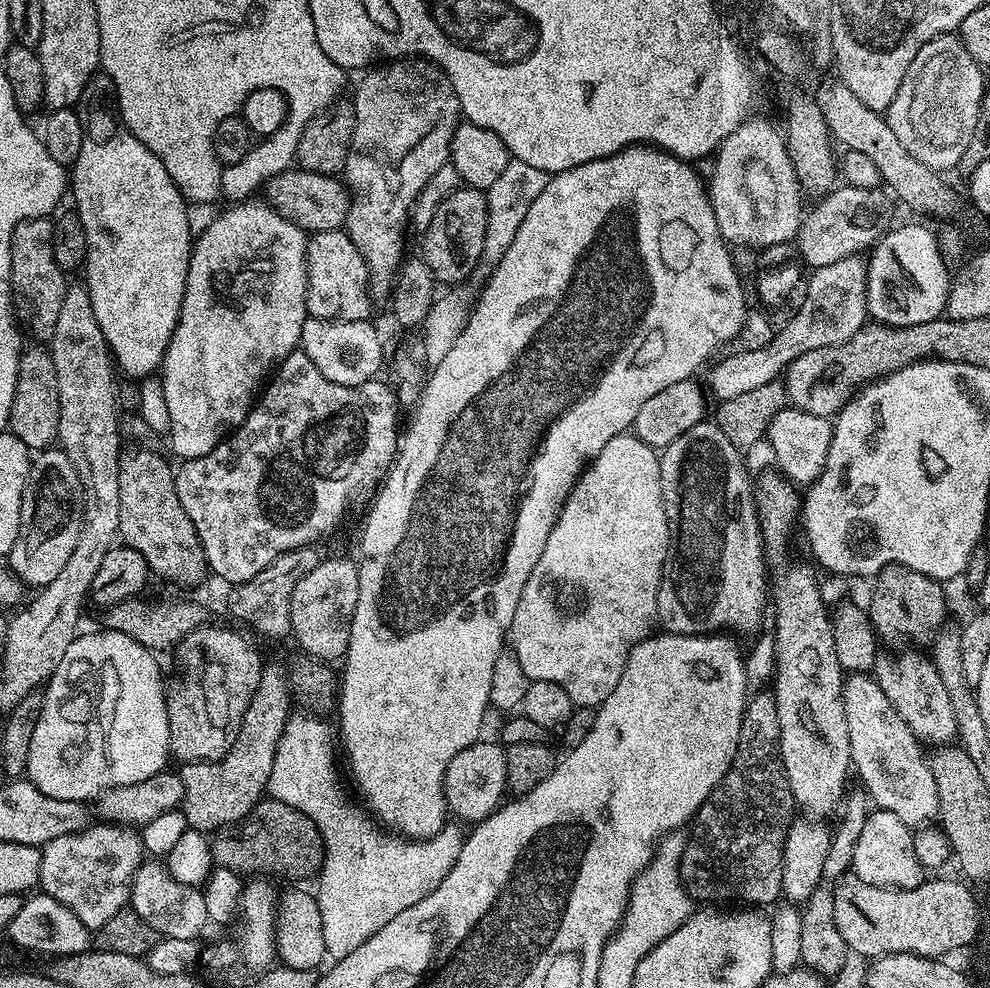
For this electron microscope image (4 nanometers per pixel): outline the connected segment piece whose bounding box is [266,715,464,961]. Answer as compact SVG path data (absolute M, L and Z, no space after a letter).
M293 715L286 722L278 738L266 792L271 799L294 806L318 826L324 843L324 865L318 873L320 889L315 889L314 895L321 908L325 950L333 961L338 961L346 958L350 950L358 950L366 938L378 934L394 914L402 914L402 910L431 894L450 874L464 836L452 822L427 839L399 840L383 832L388 830L375 819L370 820L367 811L359 812L344 801L344 792L336 781L332 732L324 718L312 719L316 720Z

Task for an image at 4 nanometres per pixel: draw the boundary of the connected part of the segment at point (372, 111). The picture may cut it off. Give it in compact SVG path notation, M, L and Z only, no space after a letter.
M396 58L385 64L388 64L385 68L376 66L365 71L356 88L356 125L342 180L350 193L344 228L368 267L371 283L387 289L406 256L404 227L409 227L412 208L422 186L438 174L441 166L449 163L452 139L462 123L462 113L454 86L450 86L450 78L431 60Z

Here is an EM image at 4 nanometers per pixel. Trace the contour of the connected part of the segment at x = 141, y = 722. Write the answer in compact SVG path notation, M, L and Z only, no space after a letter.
M88 632L77 635L74 642L70 642L70 647L66 649L66 654L62 654L62 662L54 670L54 674L49 678L46 687L43 689L42 710L38 718L38 726L34 726L34 738L30 738L30 758L28 759L27 779L42 794L50 798L59 800L78 800L81 802L95 801L100 793L110 787L131 786L138 782L143 782L151 775L157 775L169 767L170 749L170 726L168 725L168 715L166 714L166 702L164 693L166 691L165 677L160 677L160 664L155 660L153 653L144 648L134 638L130 638L121 632Z

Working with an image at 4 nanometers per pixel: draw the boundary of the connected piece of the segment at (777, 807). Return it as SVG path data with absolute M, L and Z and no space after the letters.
M771 691L760 692L756 697L754 696L744 705L744 717L742 718L742 726L738 734L738 750L734 754L734 762L727 774L722 778L719 786L712 789L712 793L706 798L706 802L702 802L702 806L697 810L690 824L692 833L687 833L686 836L684 853L680 859L680 880L683 882L689 896L696 902L728 902L724 900L737 900L737 905L740 906L764 906L760 904L770 904L769 906L772 906L781 899L784 890L782 886L784 843L788 837L788 827L791 826L794 819L792 811L797 811L798 805L795 798L792 797L790 782L786 778L786 770L784 769L782 754L780 753L780 727L778 726L778 714L776 713L776 697Z

